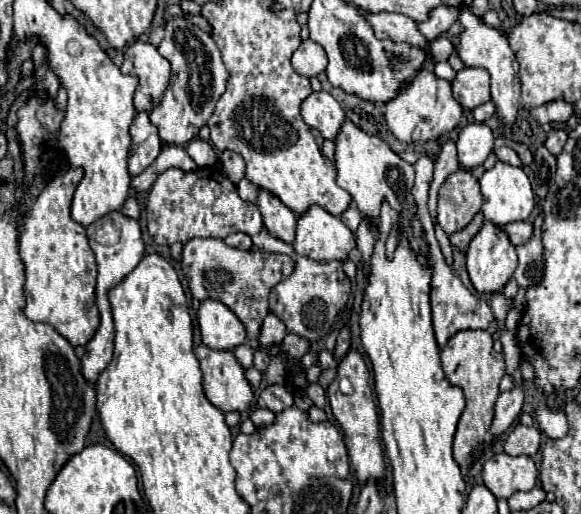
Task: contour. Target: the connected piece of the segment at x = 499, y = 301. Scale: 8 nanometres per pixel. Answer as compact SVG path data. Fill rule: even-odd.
M503 291L493 293L493 297L491 297L491 309L493 309L493 315L499 319L499 325L503 327L507 313L513 309L513 299L507 299L503 295Z

